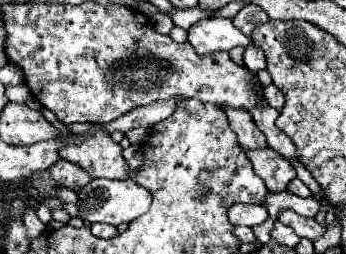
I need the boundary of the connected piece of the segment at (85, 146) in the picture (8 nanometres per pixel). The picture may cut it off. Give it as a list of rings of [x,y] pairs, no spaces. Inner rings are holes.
[[[104,130],[94,132],[80,144],[62,144],[58,152],[64,160],[84,168],[92,178],[128,178],[128,166],[122,158],[120,144],[116,144]]]

